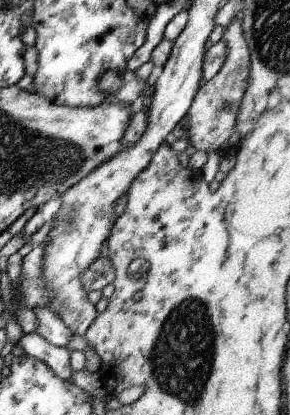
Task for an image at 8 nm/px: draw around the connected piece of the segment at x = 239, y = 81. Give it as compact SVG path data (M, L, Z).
M233 20L231 26L227 26L222 40L227 44L227 60L224 60L223 68L217 72L207 83L199 88L198 95L194 97L194 103L190 108L189 120L186 126L186 135L189 143L201 152L220 153L223 146L236 132L237 112L243 100L243 94L249 86L249 65L251 54L242 32L242 20Z

